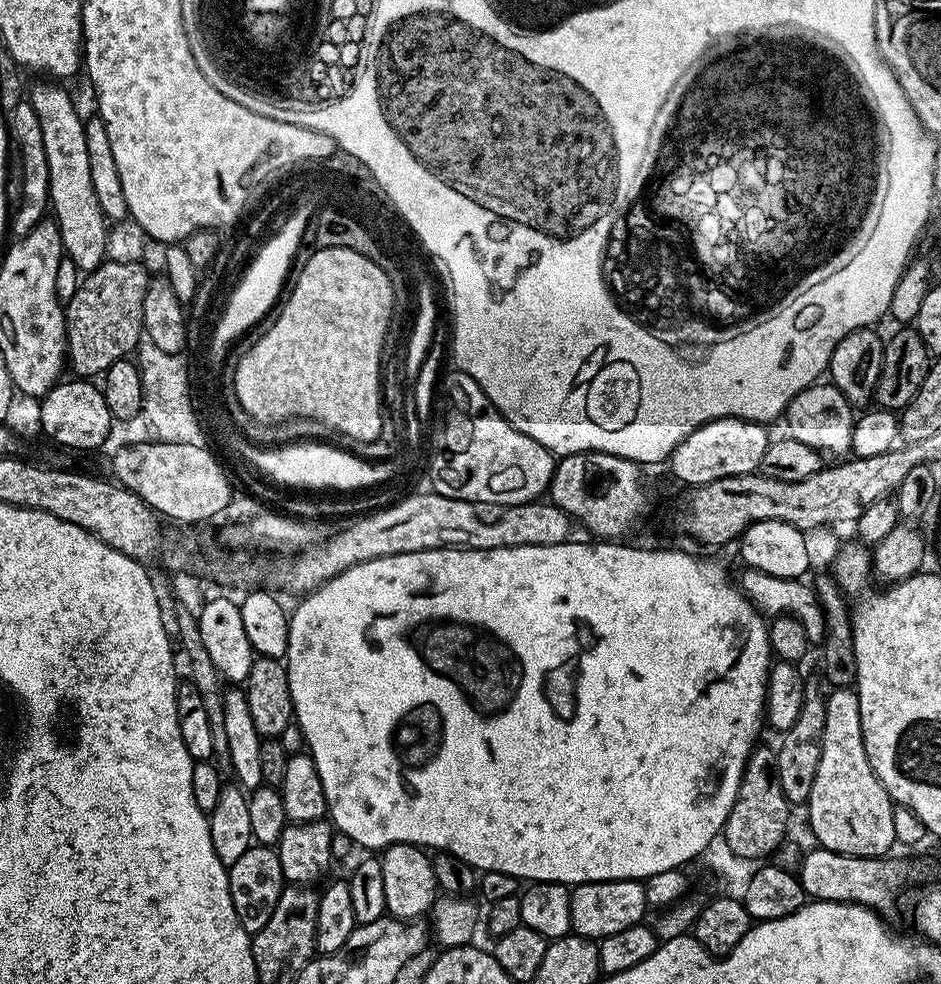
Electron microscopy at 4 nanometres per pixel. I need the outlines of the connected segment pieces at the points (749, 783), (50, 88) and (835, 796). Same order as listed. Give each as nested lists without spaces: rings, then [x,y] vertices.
[[[759,745],[748,756],[739,784],[738,798],[724,823],[726,842],[734,854],[744,859],[755,862],[760,858],[767,859],[786,838],[786,818],[790,811],[791,807],[778,781],[776,753],[771,747]]]
[[[40,82],[27,93],[34,106],[34,114],[38,114],[38,126],[42,126],[42,144],[46,146],[46,164],[50,166],[50,212],[54,223],[60,227],[60,237],[64,243],[64,254],[74,262],[81,273],[93,272],[99,264],[103,264],[107,254],[107,236],[110,229],[109,221],[104,219],[102,206],[98,206],[98,194],[94,194],[94,186],[90,179],[90,157],[86,154],[86,123],[85,117],[76,113],[76,104],[70,93],[56,82]]]
[[[836,686],[826,696],[822,758],[806,805],[808,824],[819,847],[847,856],[884,858],[894,848],[894,801],[870,766],[862,734],[860,699],[855,687]]]

